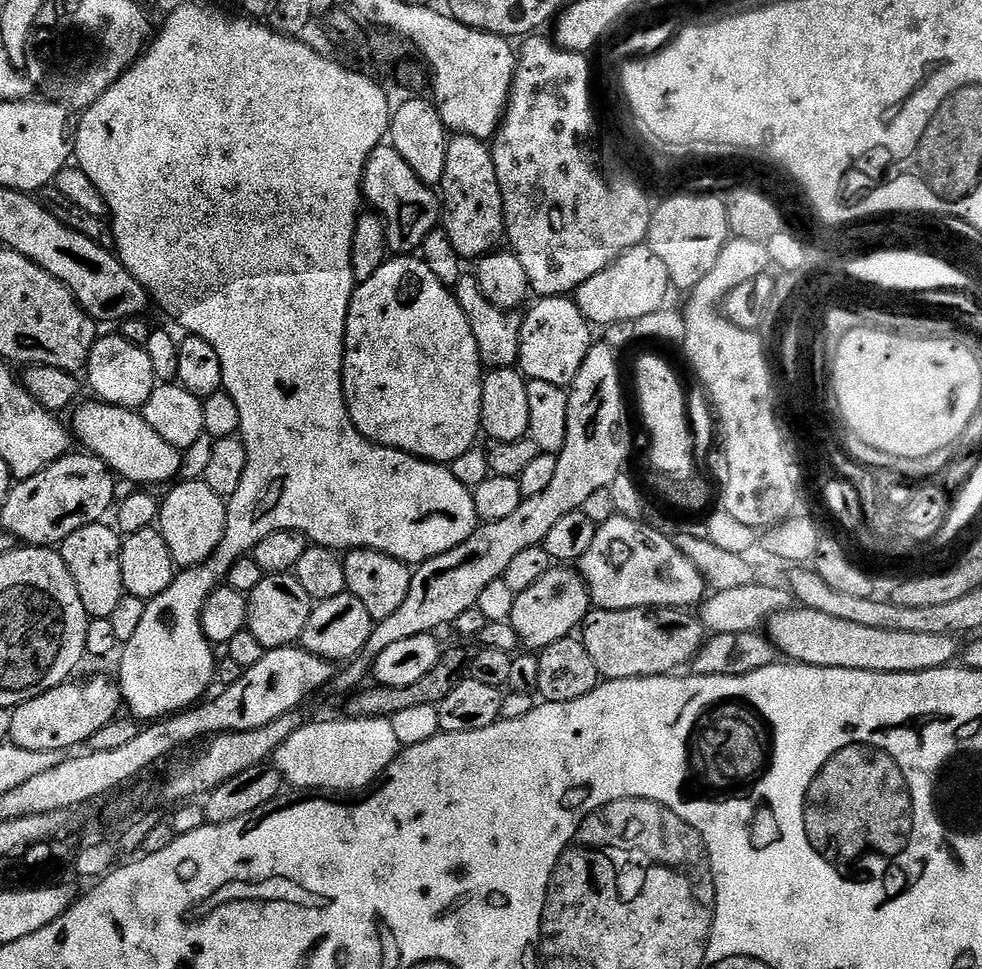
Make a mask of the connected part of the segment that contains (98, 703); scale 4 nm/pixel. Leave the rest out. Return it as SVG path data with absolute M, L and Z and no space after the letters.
M96 676L93 680L84 680L81 684L72 684L65 682L58 687L50 689L46 694L38 694L38 698L28 700L20 704L12 714L10 734L11 743L18 745L22 750L38 750L39 752L63 753L63 748L74 748L76 750L81 746L87 745L98 730L102 730L111 720L117 719L122 712L122 695L119 683L108 676Z

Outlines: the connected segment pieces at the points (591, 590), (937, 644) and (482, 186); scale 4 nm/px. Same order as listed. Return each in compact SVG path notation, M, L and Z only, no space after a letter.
M619 514L597 527L590 550L578 561L578 571L588 583L588 593L596 608L630 610L631 608L691 609L706 596L702 574L678 550L675 539L663 536L651 524L631 520Z
M799 606L780 612L766 625L766 635L774 642L781 657L798 664L819 668L845 668L867 672L925 672L947 668L957 659L957 637L946 634L910 634L906 630L874 630L871 626L857 626L854 622L841 622Z
M453 135L449 139L446 150L446 174L438 188L442 193L442 230L446 234L450 234L450 242L454 242L454 250L458 250L460 257L465 261L476 262L479 261L480 257L497 251L501 247L506 233L504 230L502 190L498 182L498 170L494 170L491 147L485 141L473 136Z

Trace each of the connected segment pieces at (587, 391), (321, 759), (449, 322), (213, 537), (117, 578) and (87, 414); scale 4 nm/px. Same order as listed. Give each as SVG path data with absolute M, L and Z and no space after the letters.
M605 342L593 343L592 349L586 354L586 362L582 362L582 370L578 370L574 382L567 389L566 442L564 449L556 456L558 470L554 470L554 478L550 486L546 486L542 494L524 497L522 506L518 506L514 514L502 518L502 522L481 523L476 531L470 534L470 538L466 538L466 542L454 546L454 550L446 554L435 556L433 560L427 560L425 564L419 565L413 571L410 594L406 594L406 602L402 602L402 606L398 606L398 610L394 610L390 618L379 621L373 627L366 646L354 661L347 663L328 684L326 689L328 694L342 694L348 691L351 693L361 687L365 683L364 678L371 675L378 654L382 654L382 650L386 650L386 646L390 646L393 642L403 642L405 638L414 638L418 634L427 632L435 633L436 628L444 628L447 624L448 627L455 625L458 614L476 607L478 598L482 598L482 590L486 590L490 582L501 579L506 566L510 566L510 562L514 562L514 558L518 558L522 550L541 547L546 534L550 534L550 530L561 518L566 518L566 514L581 511L584 503L597 490L611 489L612 483L625 471L624 463L632 452L632 424L628 421L628 408L624 405L624 384L620 381L620 360L616 356L619 356L617 349L612 348L611 345Z
M391 719L382 720L324 720L321 724L305 723L292 737L276 751L274 767L280 771L285 781L296 790L327 790L332 794L356 794L367 789L385 770L391 766L401 751L398 738L394 738Z
M400 254L389 258L374 274L374 278L361 280L352 293L350 310L346 318L346 334L344 335L344 397L348 403L348 413L354 426L368 440L381 444L387 448L396 448L400 452L409 452L420 460L430 460L434 464L451 465L453 460L462 458L466 450L470 450L476 443L476 435L481 435L480 419L482 418L482 386L486 375L486 365L480 361L478 342L474 342L474 330L470 330L470 322L450 291L449 285L443 284L426 266L423 258L412 254Z
M202 478L183 480L173 483L167 489L168 497L163 497L158 521L162 538L166 538L172 560L180 570L205 564L218 550L228 529L228 506L225 497L214 494L214 490L210 490L210 486Z
M97 522L82 526L82 530L74 530L74 534L58 545L60 556L70 570L70 578L74 578L74 586L78 586L78 598L82 598L82 606L91 619L111 620L118 602L122 602L126 595L122 582L121 543L121 533L111 523Z
M81 403L71 413L70 428L75 439L79 443L81 440L88 447L85 449L104 461L117 477L125 476L132 486L152 486L148 484L167 485L181 475L180 467L184 464L181 449L170 446L170 442L150 430L150 422L146 422L143 414L131 408L119 408L117 404L95 403Z

